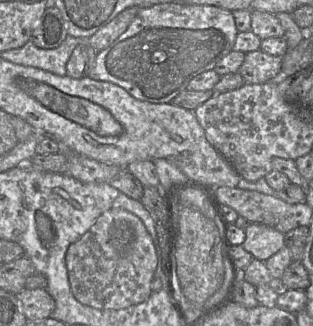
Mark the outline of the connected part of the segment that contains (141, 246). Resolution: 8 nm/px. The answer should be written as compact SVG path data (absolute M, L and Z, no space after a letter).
M112 207L68 247L66 266L71 291L77 301L97 309L123 309L145 301L153 292L151 282L157 255L141 219L127 210Z

